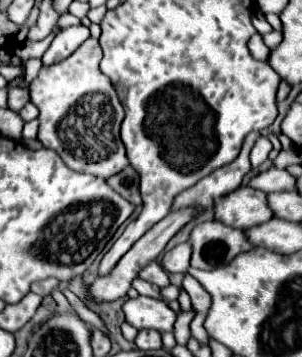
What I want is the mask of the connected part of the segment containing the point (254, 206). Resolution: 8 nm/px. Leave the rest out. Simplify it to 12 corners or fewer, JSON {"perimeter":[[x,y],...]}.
{"perimeter":[[237,188],[213,206],[231,228],[253,228],[275,218],[267,194]]}

